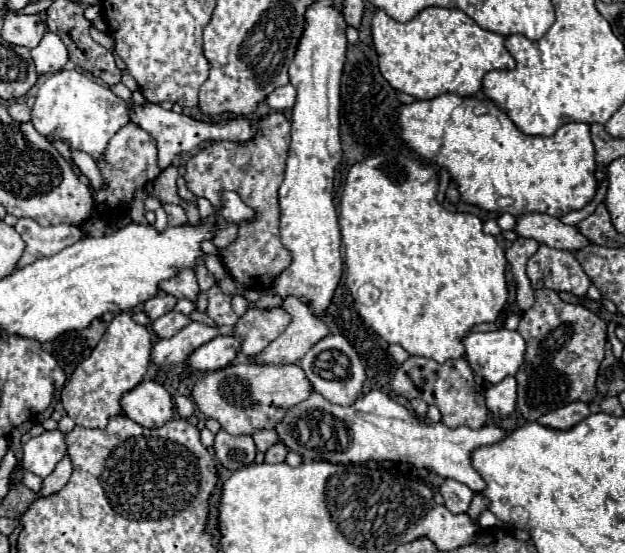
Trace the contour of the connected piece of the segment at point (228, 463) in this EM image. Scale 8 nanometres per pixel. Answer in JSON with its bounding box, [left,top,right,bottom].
[215,429,255,471]

